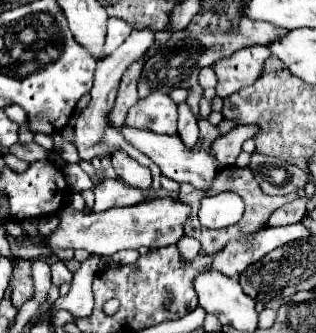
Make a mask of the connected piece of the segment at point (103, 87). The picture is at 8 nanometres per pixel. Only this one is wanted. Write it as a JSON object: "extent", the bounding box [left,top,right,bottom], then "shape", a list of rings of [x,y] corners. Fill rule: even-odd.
{"extent":[74,29,162,192],"shape":[[[134,29],[132,35],[126,39],[126,43],[122,43],[122,47],[118,47],[118,49],[116,49],[112,55],[108,55],[106,59],[98,61],[94,87],[92,87],[92,91],[90,91],[92,101],[90,101],[90,105],[78,115],[76,125],[74,125],[74,147],[78,149],[80,159],[84,159],[84,161],[92,161],[92,157],[100,157],[100,159],[102,159],[102,157],[110,157],[110,155],[117,150],[126,152],[141,165],[150,169],[153,177],[151,188],[155,192],[158,192],[161,190],[160,178],[162,176],[159,167],[150,158],[130,145],[130,143],[124,141],[124,139],[122,139],[122,133],[120,133],[118,129],[110,127],[110,123],[106,121],[106,115],[108,115],[108,111],[110,111],[112,105],[114,105],[116,91],[118,91],[118,83],[120,83],[122,75],[128,71],[128,67],[130,67],[132,63],[136,63],[136,61],[154,45],[154,39],[156,39],[156,31],[152,31],[152,29]]]}

